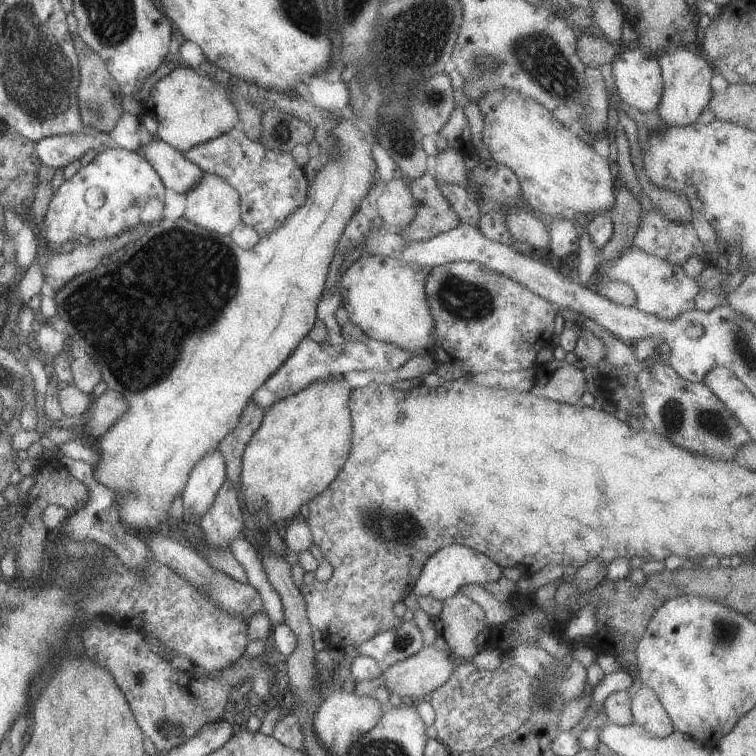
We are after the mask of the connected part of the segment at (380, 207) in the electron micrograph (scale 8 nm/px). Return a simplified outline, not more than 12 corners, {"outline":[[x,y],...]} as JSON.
{"outline":[[404,178],[376,191],[382,224],[400,231],[417,214],[415,196]]}

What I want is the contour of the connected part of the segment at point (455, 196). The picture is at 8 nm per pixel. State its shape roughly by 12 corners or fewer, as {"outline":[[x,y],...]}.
{"outline":[[437,185],[459,222],[476,227],[479,211],[468,189]]}

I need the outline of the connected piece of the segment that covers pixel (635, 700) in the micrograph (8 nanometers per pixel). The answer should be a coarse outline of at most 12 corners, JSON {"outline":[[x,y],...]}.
{"outline":[[650,688],[630,698],[633,723],[657,738],[674,731]]}

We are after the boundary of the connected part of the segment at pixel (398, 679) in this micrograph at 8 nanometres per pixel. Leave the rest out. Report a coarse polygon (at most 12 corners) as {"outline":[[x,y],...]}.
{"outline":[[434,644],[384,668],[388,694],[426,699],[460,660]]}

